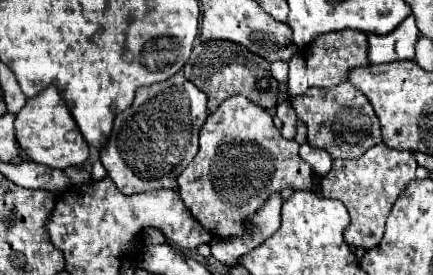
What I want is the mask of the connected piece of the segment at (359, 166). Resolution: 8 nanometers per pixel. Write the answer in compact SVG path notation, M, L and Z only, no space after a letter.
M384 142L366 150L356 160L334 160L332 170L322 178L320 190L324 198L340 200L350 214L350 226L346 230L346 238L350 246L374 248L380 244L384 236L386 218L398 200L398 196L406 190L412 180L416 180L416 156L412 152L402 152L388 148Z

